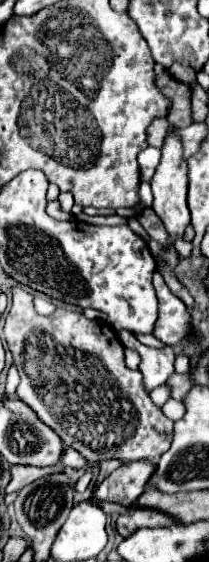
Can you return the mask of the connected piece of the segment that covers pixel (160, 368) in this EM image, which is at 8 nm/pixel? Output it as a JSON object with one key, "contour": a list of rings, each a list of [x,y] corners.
{"contour":[[[125,329],[117,332],[116,336],[124,347],[138,351],[138,355],[142,359],[140,371],[144,375],[144,387],[148,387],[148,391],[166,383],[168,377],[174,373],[174,349],[172,347],[154,349],[154,347],[142,345],[132,332]]]}

